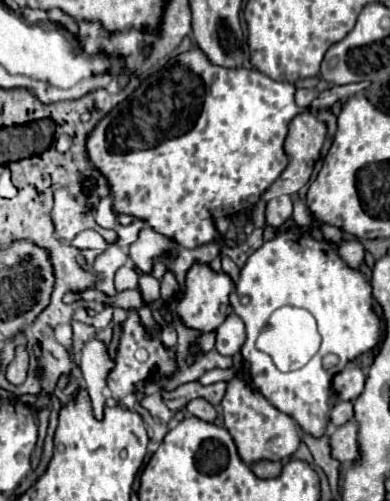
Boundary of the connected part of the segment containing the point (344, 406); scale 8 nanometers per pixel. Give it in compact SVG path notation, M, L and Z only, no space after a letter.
M339 400L331 410L331 424L341 426L341 424L351 422L351 420L353 420L353 402Z

